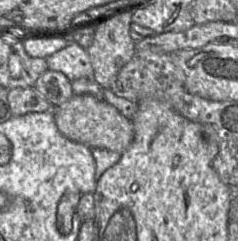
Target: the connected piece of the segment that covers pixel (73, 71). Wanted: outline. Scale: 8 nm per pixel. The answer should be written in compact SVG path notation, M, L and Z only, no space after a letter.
M75 42L45 58L48 69L63 73L71 82L93 79L93 68L87 50Z

